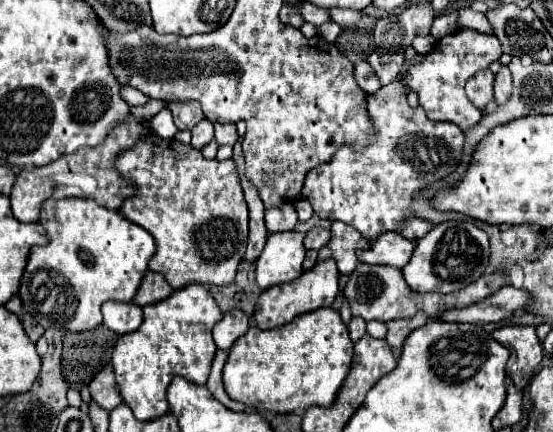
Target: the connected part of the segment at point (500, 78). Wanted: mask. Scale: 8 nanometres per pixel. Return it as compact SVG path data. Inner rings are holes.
M502 66L502 70L496 74L496 82L494 82L494 100L496 104L504 104L512 94L512 76L510 70L506 66Z

